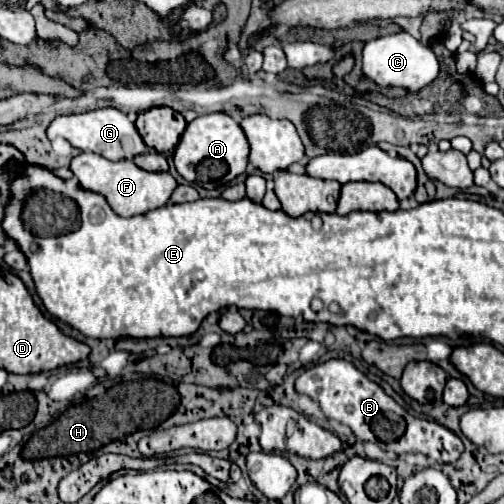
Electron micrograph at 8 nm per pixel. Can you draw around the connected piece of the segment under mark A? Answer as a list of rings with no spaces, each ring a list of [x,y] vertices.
[[[209,113],[209,115],[201,115],[195,121],[191,121],[185,129],[185,133],[181,135],[181,141],[173,153],[173,161],[175,161],[175,169],[179,171],[179,175],[189,181],[195,187],[203,187],[205,191],[215,191],[215,189],[225,189],[235,177],[239,177],[241,173],[245,173],[247,163],[249,163],[249,141],[241,129],[241,125],[229,117],[227,113]]]

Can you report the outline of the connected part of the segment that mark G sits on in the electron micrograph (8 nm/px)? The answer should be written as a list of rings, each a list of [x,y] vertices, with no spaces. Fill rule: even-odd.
[[[113,107],[77,113],[77,115],[61,115],[49,125],[47,135],[49,135],[49,139],[63,137],[73,147],[77,147],[81,151],[91,151],[91,153],[103,155],[105,159],[111,159],[111,161],[133,159],[135,155],[141,155],[147,151],[147,145],[143,143],[139,131],[135,129],[135,123],[123,111],[113,109]]]

